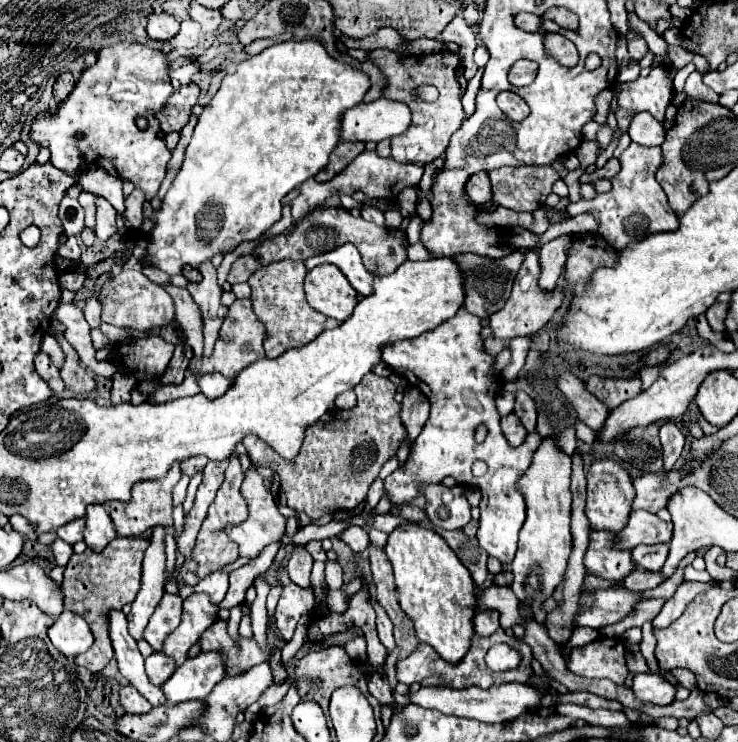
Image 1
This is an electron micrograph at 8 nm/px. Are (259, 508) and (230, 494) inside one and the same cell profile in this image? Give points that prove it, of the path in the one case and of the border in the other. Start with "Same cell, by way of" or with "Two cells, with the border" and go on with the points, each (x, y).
Two cells, with the border (239, 557), (237, 544), (233, 543), (225, 535), (224, 528), (228, 524), (239, 524), (248, 517), (249, 510), (247, 504), (240, 494), (244, 474)

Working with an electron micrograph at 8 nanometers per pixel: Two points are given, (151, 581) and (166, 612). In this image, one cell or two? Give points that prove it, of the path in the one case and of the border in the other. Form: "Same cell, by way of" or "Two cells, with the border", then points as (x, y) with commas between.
Two cells, with the border (143, 639), (144, 630), (165, 593)

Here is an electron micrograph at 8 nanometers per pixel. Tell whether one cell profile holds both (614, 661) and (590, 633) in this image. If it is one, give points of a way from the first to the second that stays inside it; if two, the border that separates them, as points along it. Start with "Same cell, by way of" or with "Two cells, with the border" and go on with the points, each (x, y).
Two cells, with the border (567, 664), (572, 648), (591, 644), (601, 635)

